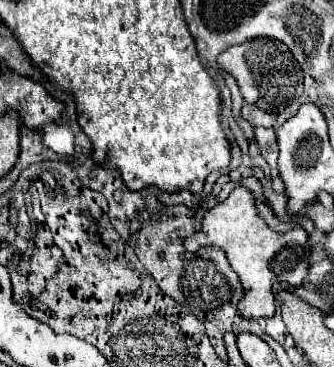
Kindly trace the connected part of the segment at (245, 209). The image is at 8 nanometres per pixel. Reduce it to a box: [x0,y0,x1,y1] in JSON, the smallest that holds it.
[185,186,309,318]

